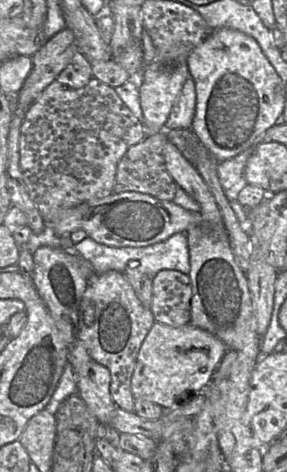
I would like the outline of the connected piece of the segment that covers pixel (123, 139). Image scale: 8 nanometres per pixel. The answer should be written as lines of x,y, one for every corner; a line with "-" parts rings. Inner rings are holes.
95,78
80,89
51,82
28,107
19,138
21,176
45,223
52,224
68,209
85,201
113,193
118,162
131,146
141,142
145,136
145,126
121,100
115,88

